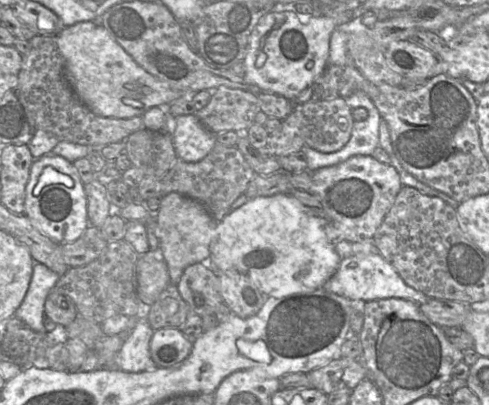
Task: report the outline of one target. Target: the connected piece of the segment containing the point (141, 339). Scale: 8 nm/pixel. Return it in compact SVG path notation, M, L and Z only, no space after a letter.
M142 302L142 312L138 315L115 315L102 322L102 330L107 335L130 330L130 334L116 355L115 368L135 373L159 368L150 353L150 341L154 330L147 319L149 307Z

